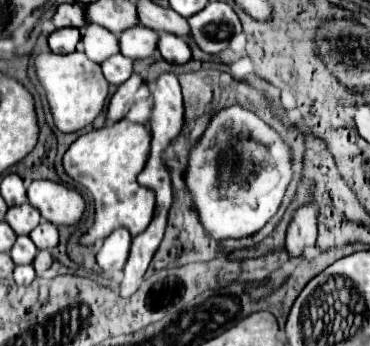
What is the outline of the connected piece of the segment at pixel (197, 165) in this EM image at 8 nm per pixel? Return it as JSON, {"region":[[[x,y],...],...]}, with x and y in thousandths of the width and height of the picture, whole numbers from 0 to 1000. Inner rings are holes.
{"region":[[[649,303],[589,321],[573,338],[573,355],[546,390],[541,413],[530,413],[530,425],[514,436],[514,483],[503,494],[503,529],[524,569],[524,592],[541,616],[546,650],[557,656],[568,685],[578,685],[584,697],[670,685],[670,679],[686,679],[697,662],[708,662],[724,645],[724,633],[751,610],[784,517],[789,517],[789,488],[784,488],[778,419],[757,402],[757,390],[746,390],[741,373],[730,373],[681,321]],[[638,396],[659,396],[708,419],[716,465],[692,488],[681,488],[681,500],[670,500],[665,529],[649,529],[632,540],[622,535],[616,552],[600,552],[595,546],[595,454],[622,425],[627,402]]]}

